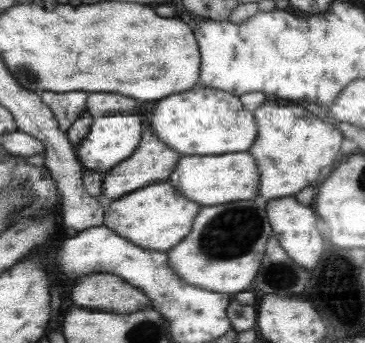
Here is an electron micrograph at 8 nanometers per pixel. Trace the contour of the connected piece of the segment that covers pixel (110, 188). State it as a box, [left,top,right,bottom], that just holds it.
[102,130,182,205]

